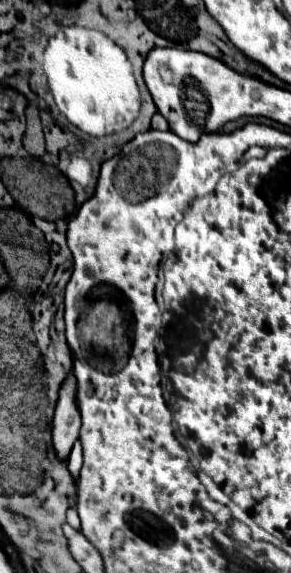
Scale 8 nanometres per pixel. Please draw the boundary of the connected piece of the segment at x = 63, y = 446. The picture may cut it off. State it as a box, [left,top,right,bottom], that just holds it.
[51,375,81,461]

